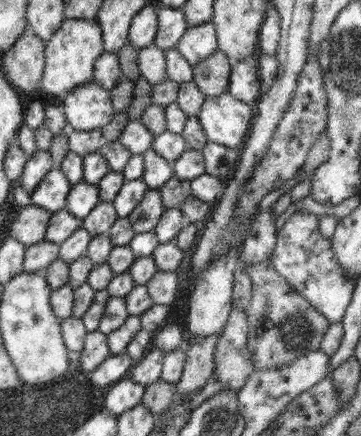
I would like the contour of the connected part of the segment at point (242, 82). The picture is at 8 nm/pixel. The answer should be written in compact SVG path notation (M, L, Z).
M259 43L256 46L257 48L243 60L229 60L231 72L228 78L228 93L252 107L255 106L261 96L258 71L262 52L259 48Z

